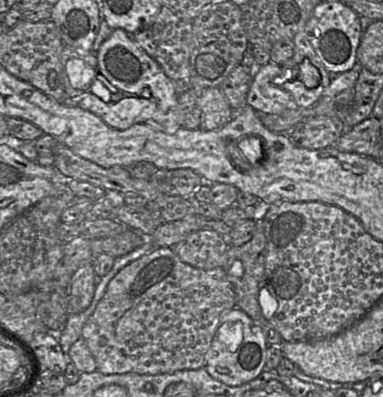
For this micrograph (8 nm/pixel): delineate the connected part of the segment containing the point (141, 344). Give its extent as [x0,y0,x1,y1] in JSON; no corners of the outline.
[82,247,236,375]

